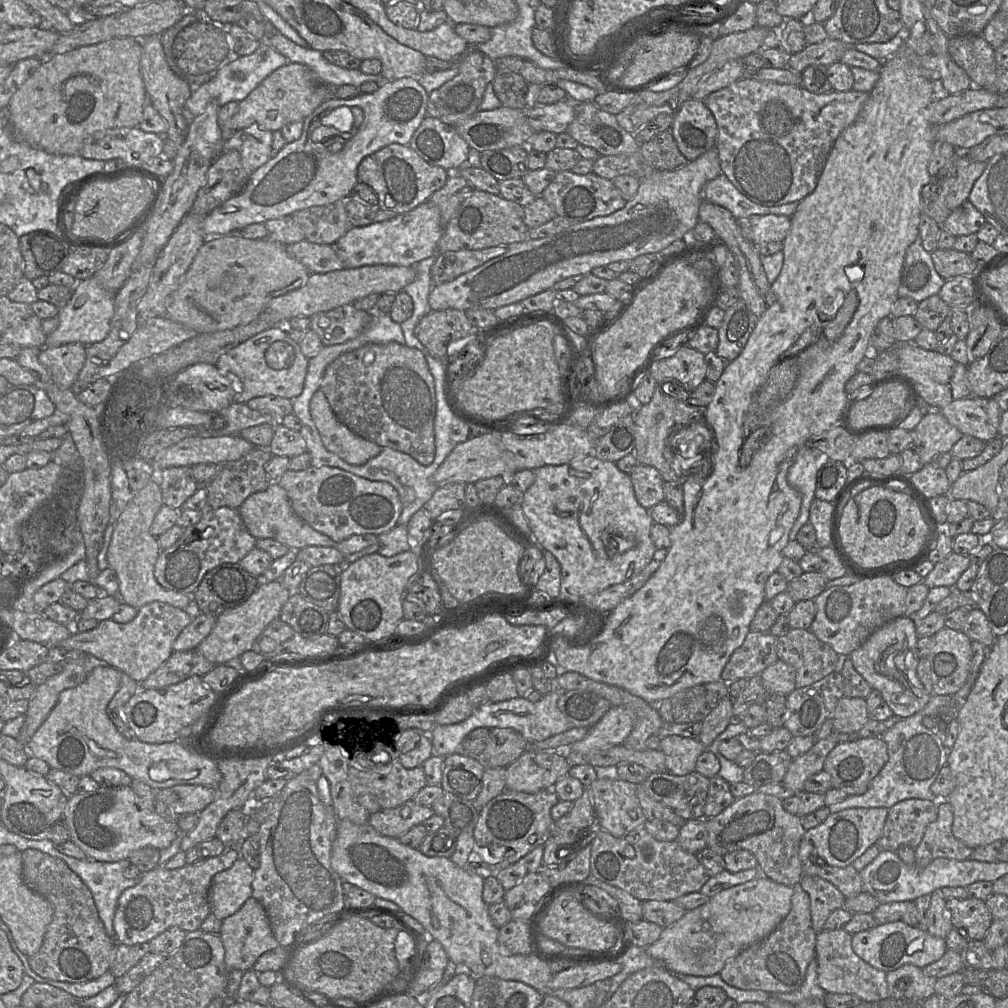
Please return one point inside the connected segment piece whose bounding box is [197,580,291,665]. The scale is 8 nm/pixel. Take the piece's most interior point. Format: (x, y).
(235, 631)

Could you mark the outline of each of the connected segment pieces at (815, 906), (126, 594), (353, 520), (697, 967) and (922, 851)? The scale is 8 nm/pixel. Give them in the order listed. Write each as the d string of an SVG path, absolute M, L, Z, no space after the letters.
M803 875L799 883L809 895L812 926L818 934L824 931L829 915L844 908L846 898L835 885L819 876Z
M156 472L156 478L151 480L143 489L141 489L139 492L137 492L134 497L128 502L127 506L124 508L124 510L121 512L119 518L117 519L115 526L114 526L114 531L112 534L112 539L111 539L111 543L109 545L108 551L107 551L107 561L109 563L109 567L112 568L118 577L119 580L119 593L117 595L117 597L119 599L122 600L123 603L126 603L132 607L134 607L135 609L139 609L142 606L150 603L150 602L154 602L154 601L158 601L158 602L163 602L163 603L167 603L169 605L172 605L174 607L180 608L185 610L185 608L189 605L190 601L191 601L191 597L193 597L193 595L186 595L183 593L179 593L173 590L169 590L166 589L164 587L162 587L156 580L155 575L154 575L154 568L155 568L155 563L159 557L159 554L161 552L161 548L158 544L158 538L153 536L150 532L150 528L151 525L153 523L153 520L156 516L156 514L159 512L160 508L163 506L163 501L162 501L162 492L161 492L161 488L159 483L157 482L157 472Z
M336 467L287 470L278 480L294 513L336 543L354 534L382 534L398 524L402 510L398 491L386 481L372 481Z
M769 878L753 879L722 890L705 904L686 911L685 915L669 927L663 928L657 941L647 946L646 952L662 963L671 973L693 976L719 974L726 962L752 944L766 938L784 920L791 910L793 887Z
M947 800L938 801L938 817L930 823L915 849L916 865L924 868L936 858L967 860L974 849L964 845L952 832L953 811Z

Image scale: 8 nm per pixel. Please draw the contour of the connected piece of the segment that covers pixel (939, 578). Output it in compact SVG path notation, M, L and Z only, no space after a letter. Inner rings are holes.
M952 552L944 560L934 564L934 568L924 577L923 583L928 588L937 586L956 587L957 580L970 564L968 555Z

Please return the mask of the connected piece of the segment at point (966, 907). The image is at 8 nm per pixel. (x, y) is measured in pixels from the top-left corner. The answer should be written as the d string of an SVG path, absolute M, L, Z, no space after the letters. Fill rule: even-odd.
M972 896L966 899L949 898L946 908L954 928L969 941L983 941L992 923L986 903Z

